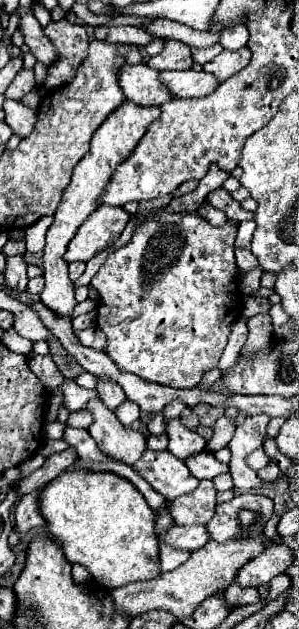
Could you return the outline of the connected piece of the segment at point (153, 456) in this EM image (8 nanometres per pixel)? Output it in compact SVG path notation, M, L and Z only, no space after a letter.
M147 449L133 469L141 473L141 477L167 501L173 501L199 485L199 481L189 473L187 465L169 451Z

